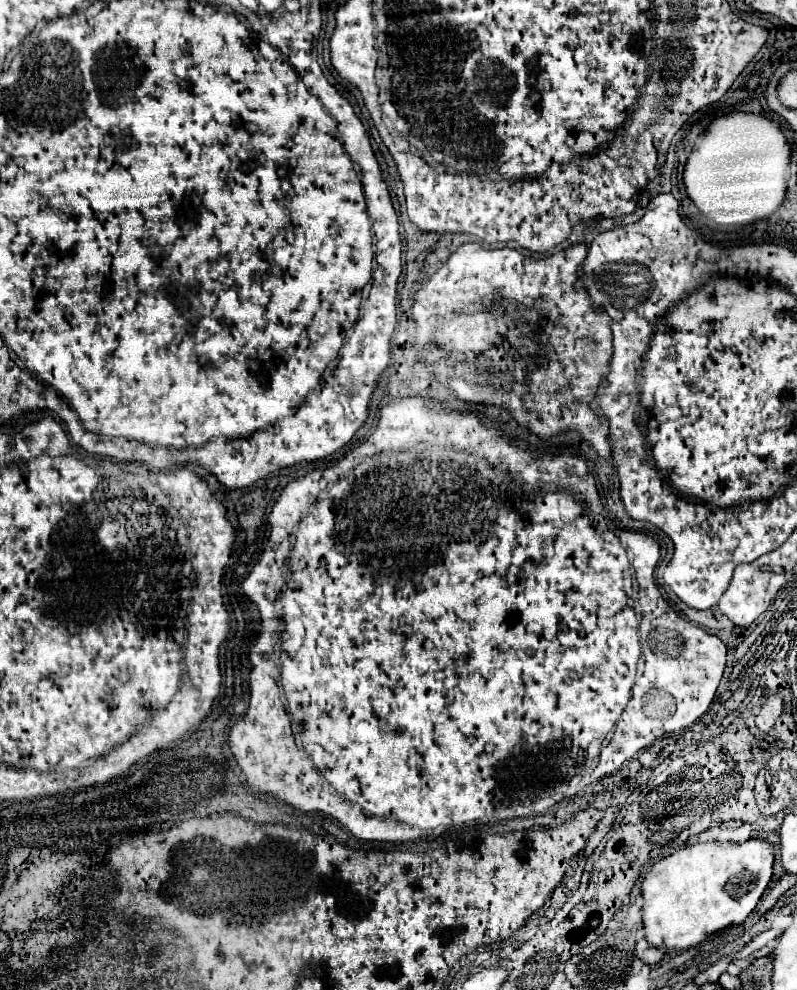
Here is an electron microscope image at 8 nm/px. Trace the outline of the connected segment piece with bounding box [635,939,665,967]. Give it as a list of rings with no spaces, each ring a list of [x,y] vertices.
[[[639,939],[639,941],[637,941],[635,955],[637,955],[645,965],[653,967],[653,965],[657,965],[657,963],[663,959],[665,949],[651,949],[651,947],[647,945],[647,941],[645,941],[645,939]]]

